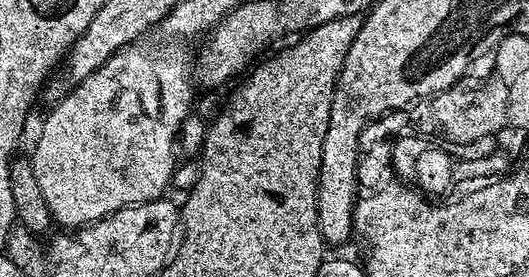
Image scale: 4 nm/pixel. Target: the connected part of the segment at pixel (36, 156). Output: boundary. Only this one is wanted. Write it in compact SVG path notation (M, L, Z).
M136 42L122 48L120 52L110 56L85 82L78 84L71 93L58 104L50 109L47 121L35 140L35 149L29 153L29 159L33 166L33 178L37 178L37 186L41 186L41 194L51 211L52 221L56 225L67 230L74 230L84 224L92 224L94 220L102 220L111 213L127 208L130 204L144 204L150 200L158 200L164 195L167 183L175 172L175 135L183 128L191 108L193 112L193 100L191 104L191 84L193 85L193 72L184 60L175 52L163 48L157 44L143 44L147 42Z

